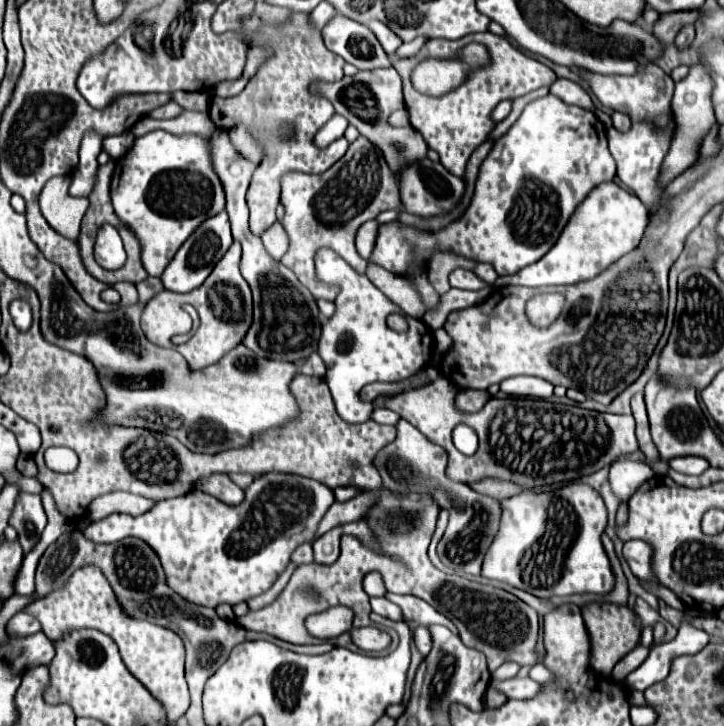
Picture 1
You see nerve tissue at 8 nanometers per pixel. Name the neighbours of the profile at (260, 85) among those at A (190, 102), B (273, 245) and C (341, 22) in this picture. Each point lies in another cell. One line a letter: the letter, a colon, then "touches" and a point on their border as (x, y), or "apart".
A: touches (210, 103)
B: touches (268, 227)
C: touches (329, 49)

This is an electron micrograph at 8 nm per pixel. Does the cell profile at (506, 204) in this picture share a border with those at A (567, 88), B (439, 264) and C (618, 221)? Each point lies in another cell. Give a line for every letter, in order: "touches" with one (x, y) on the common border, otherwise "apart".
A: touches (570, 104)
B: touches (452, 253)
C: touches (561, 231)

